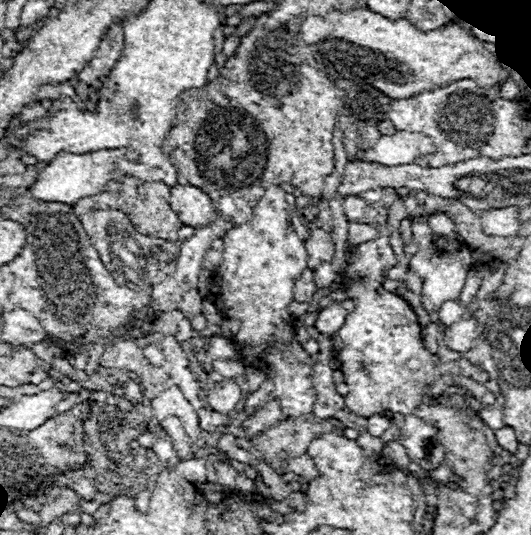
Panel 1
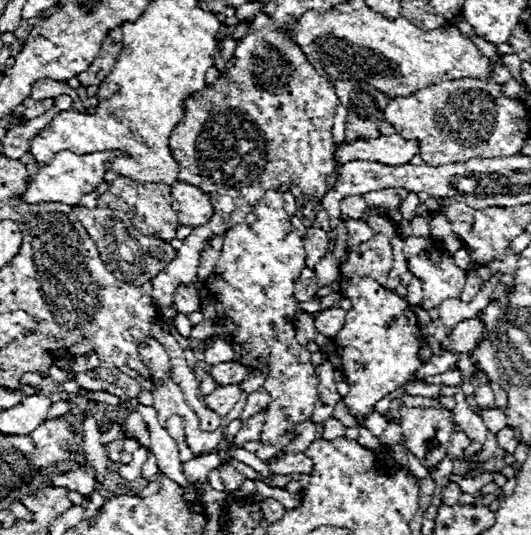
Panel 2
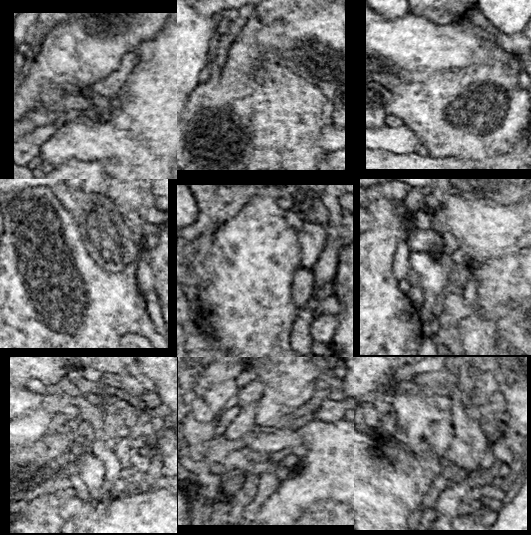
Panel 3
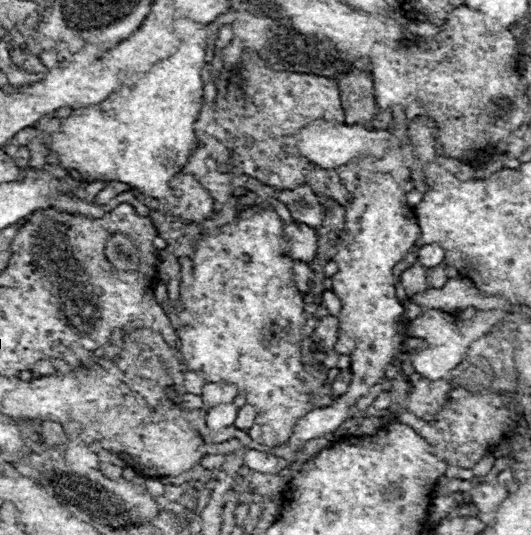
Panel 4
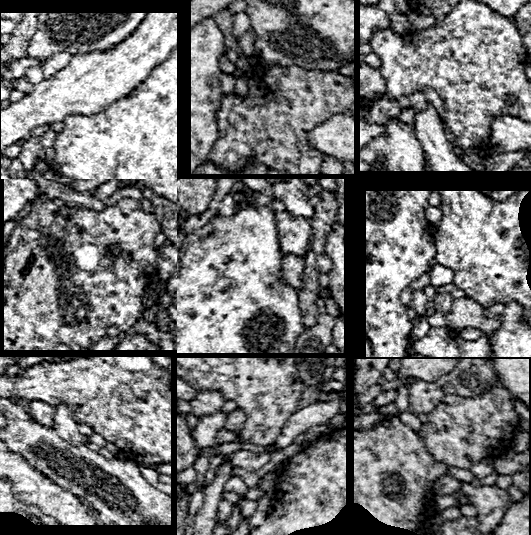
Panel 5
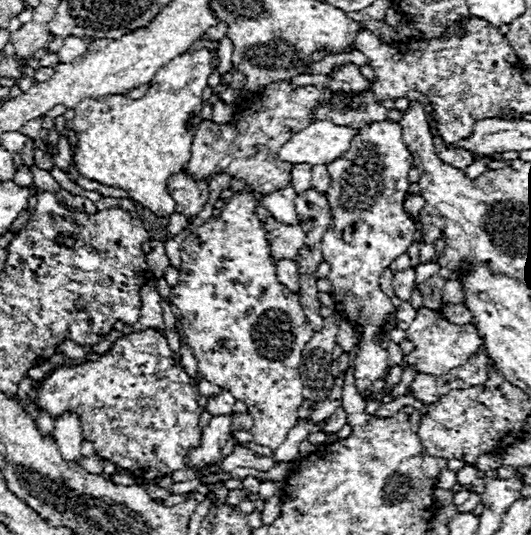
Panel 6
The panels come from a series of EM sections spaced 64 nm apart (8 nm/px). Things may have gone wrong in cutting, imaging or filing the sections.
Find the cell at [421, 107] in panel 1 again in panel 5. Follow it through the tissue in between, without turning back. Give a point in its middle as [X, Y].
[472, 61]

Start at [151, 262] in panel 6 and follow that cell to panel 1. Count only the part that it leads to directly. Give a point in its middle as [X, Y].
[192, 304]

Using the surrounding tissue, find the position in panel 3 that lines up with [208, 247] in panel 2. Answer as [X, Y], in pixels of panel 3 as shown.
[197, 251]

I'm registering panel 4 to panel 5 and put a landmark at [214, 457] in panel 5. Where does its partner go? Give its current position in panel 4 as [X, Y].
[222, 454]

